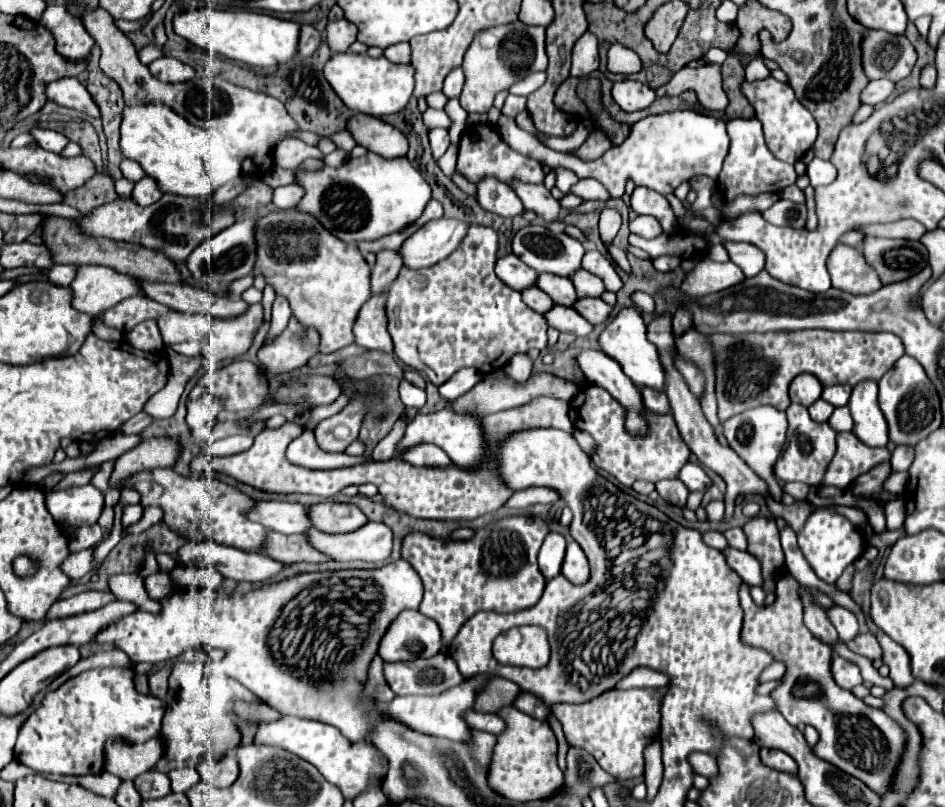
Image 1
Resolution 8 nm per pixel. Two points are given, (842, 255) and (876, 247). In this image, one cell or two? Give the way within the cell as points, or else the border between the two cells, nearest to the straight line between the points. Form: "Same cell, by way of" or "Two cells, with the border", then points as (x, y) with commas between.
Two cells, with the border (858, 248), (865, 257), (865, 260), (868, 261), (869, 266), (877, 272), (884, 285)

